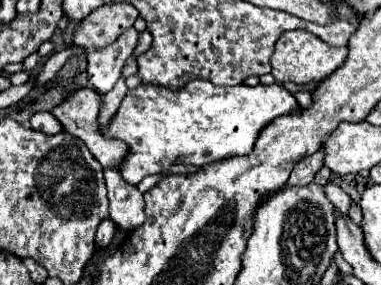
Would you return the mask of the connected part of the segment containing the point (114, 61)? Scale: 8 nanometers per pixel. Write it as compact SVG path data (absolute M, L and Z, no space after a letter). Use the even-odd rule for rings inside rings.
M130 27L112 45L88 53L88 79L100 95L108 93L116 85L122 75L122 67L132 55L136 43L138 31Z

